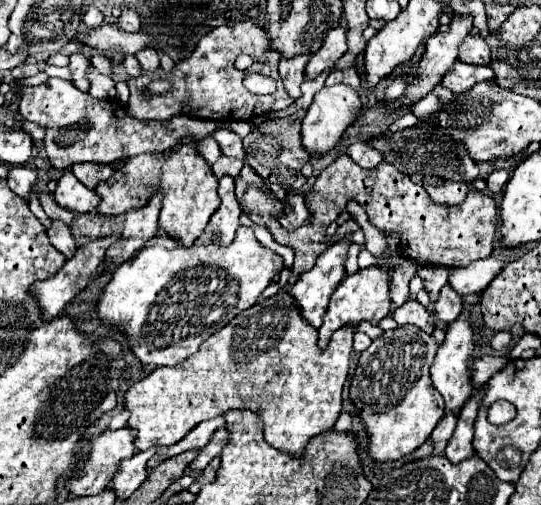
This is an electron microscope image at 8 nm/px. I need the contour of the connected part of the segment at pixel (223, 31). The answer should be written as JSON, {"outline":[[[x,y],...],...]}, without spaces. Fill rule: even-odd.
{"outline":[[[252,20],[232,22],[212,28],[206,36],[198,40],[188,58],[174,64],[170,92],[152,98],[140,98],[146,94],[146,86],[152,82],[154,74],[142,70],[140,76],[130,76],[126,80],[130,88],[130,102],[128,102],[130,112],[134,112],[134,116],[154,120],[170,120],[170,116],[174,114],[186,114],[200,120],[232,122],[232,120],[252,120],[254,116],[268,114],[274,110],[286,110],[294,100],[290,100],[290,96],[284,90],[276,90],[272,96],[258,96],[242,86],[242,78],[248,70],[238,70],[234,66],[240,54],[248,54],[254,58],[254,66],[250,68],[250,72],[264,72],[278,80],[278,62],[282,56],[280,52],[270,48],[270,38],[266,30]],[[262,60],[268,60],[268,68],[266,64],[260,64]]]}

